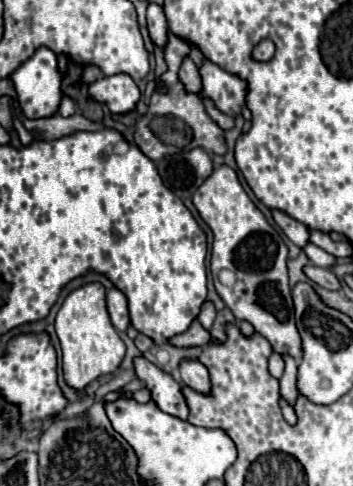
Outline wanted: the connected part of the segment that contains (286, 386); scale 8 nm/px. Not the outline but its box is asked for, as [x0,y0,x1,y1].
[280,356,298,406]

